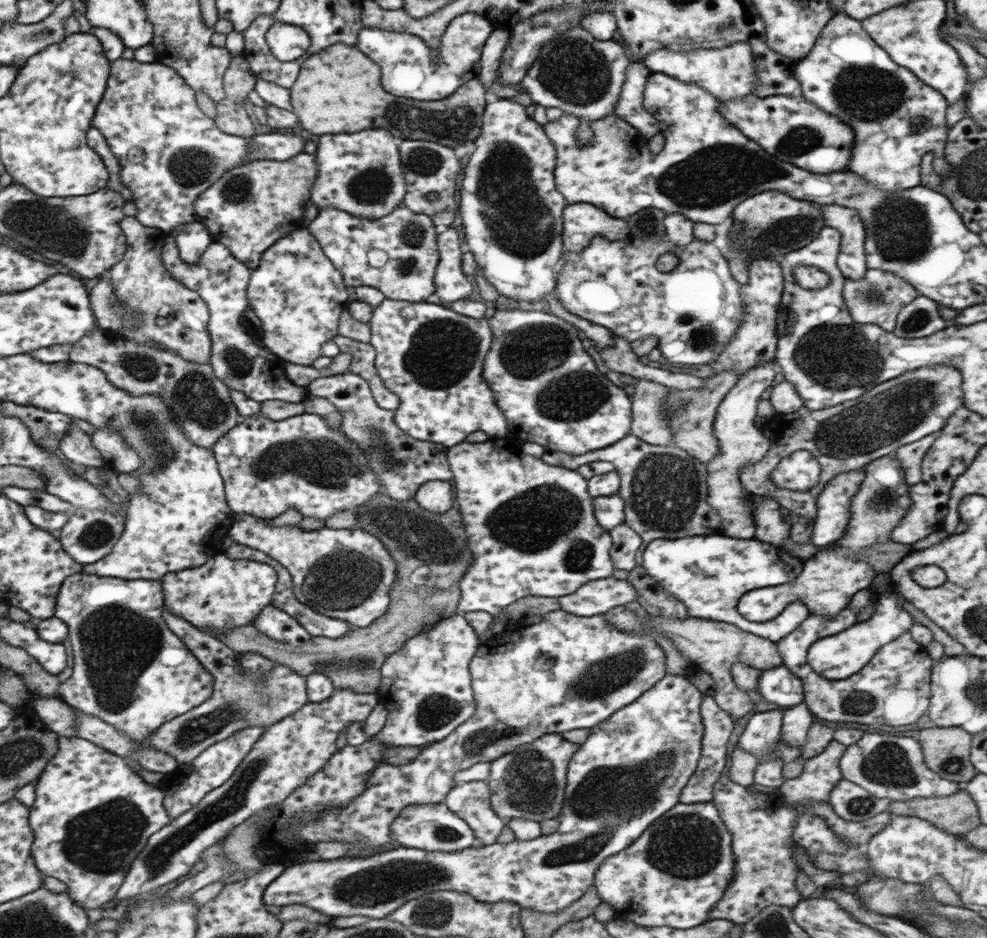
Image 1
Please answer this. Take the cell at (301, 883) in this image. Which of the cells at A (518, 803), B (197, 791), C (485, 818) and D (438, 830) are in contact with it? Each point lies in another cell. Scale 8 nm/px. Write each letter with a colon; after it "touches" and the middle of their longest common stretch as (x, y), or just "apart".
A: touches (565, 780)
B: apart
C: touches (484, 844)
D: touches (436, 851)

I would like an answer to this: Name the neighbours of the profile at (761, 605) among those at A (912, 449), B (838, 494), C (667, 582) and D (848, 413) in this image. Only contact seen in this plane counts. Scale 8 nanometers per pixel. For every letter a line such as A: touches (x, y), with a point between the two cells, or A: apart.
A: touches (900, 467)
B: touches (848, 506)
C: touches (784, 605)
D: touches (875, 458)

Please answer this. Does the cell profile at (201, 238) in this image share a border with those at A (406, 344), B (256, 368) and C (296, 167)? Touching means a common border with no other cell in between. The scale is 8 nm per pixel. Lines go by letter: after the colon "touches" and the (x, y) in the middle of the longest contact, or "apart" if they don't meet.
A: apart
B: touches (180, 255)
C: touches (204, 227)

